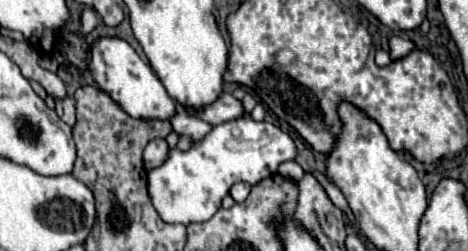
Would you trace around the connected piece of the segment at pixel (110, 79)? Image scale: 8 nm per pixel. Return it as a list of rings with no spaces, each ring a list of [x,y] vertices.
[[[100,38],[92,46],[90,74],[98,86],[118,102],[132,118],[160,118],[168,120],[176,112],[174,100],[168,96],[164,84],[154,74],[154,70],[134,52],[134,48],[120,38]]]

